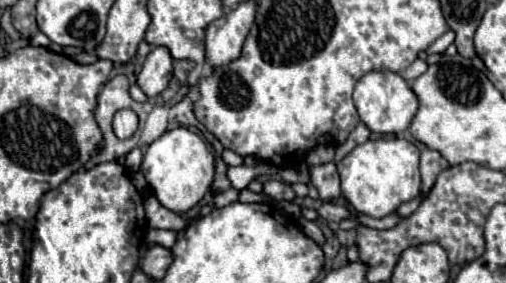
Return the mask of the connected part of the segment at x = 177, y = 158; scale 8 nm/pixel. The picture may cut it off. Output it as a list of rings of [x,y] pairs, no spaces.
[[[177,126],[149,144],[141,170],[145,174],[145,180],[153,188],[157,200],[165,208],[183,214],[197,206],[211,188],[215,174],[215,158],[209,146],[195,132],[185,126]]]

